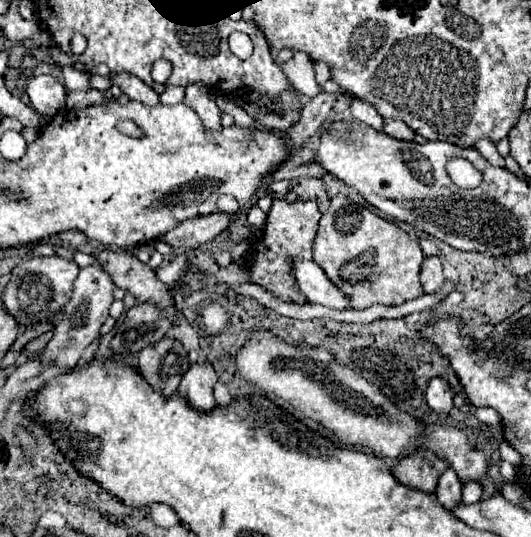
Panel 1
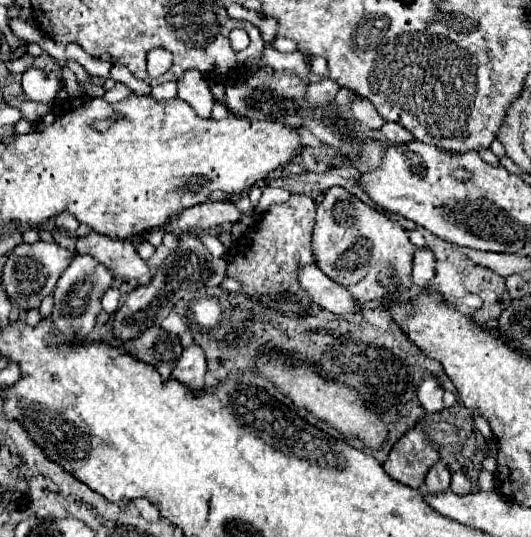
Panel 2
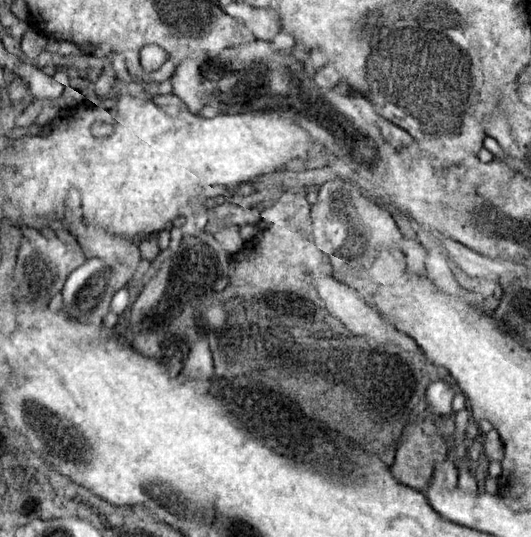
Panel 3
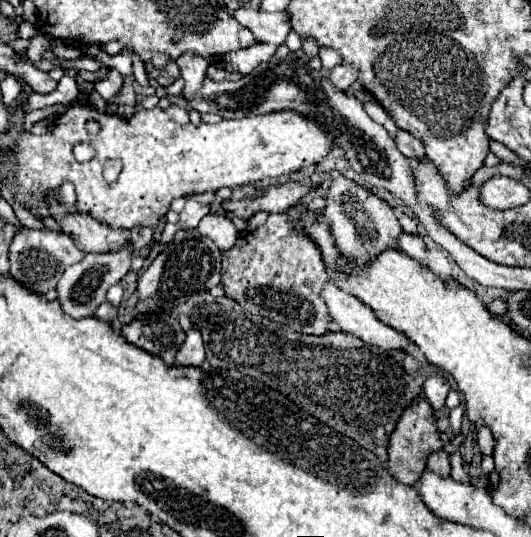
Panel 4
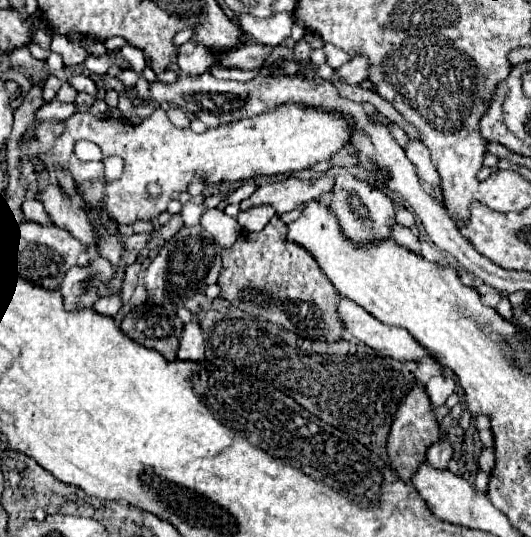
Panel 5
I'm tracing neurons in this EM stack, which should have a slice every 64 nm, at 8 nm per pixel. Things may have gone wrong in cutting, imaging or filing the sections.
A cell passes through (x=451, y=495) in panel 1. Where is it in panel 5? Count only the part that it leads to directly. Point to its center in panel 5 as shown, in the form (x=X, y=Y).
(x=439, y=454)

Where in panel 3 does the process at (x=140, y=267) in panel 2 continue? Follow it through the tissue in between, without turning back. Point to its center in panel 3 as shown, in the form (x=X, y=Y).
(x=95, y=242)

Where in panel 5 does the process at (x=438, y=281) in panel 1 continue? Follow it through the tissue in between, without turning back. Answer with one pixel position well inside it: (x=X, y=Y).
(x=402, y=235)

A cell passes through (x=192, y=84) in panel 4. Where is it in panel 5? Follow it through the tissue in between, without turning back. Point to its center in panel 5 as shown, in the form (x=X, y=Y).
(x=193, y=57)

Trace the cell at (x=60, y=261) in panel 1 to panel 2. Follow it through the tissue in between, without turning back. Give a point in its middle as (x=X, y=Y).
(x=32, y=269)

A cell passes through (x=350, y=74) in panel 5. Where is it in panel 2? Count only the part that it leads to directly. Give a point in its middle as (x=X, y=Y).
(x=325, y=91)

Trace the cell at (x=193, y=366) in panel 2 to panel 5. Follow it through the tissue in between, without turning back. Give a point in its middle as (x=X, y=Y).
(x=191, y=348)

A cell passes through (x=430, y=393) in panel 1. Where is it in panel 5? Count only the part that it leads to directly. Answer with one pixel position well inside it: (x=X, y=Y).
(x=440, y=388)

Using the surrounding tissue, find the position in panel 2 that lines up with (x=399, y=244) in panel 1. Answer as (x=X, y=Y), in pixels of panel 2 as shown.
(x=391, y=240)

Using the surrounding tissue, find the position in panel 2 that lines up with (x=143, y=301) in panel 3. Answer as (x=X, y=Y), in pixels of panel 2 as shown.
(x=136, y=297)

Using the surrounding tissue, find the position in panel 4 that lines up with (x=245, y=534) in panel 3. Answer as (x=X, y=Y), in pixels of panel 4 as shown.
(x=238, y=530)

